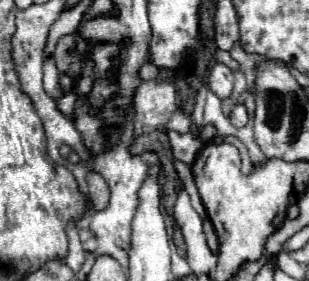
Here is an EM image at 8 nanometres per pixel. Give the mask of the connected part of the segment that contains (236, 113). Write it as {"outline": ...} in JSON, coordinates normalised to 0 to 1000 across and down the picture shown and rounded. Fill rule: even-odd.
{"outline":[[[770,370],[770,377],[757,377],[751,391],[744,391],[744,434],[757,441],[757,448],[790,448],[796,434],[803,434],[803,406],[796,406],[796,384],[783,377],[783,370]]]}

